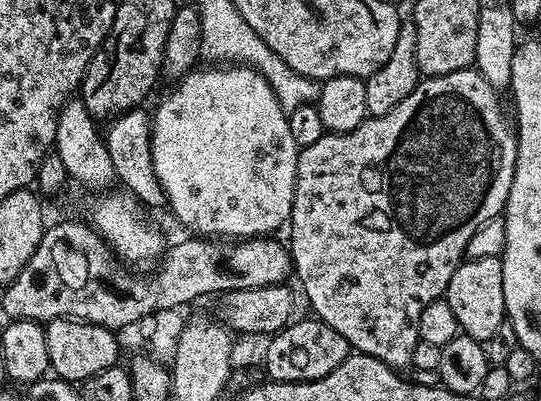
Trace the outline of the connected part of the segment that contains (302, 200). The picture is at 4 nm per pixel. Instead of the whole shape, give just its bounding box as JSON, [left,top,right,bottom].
[287,67,517,371]

